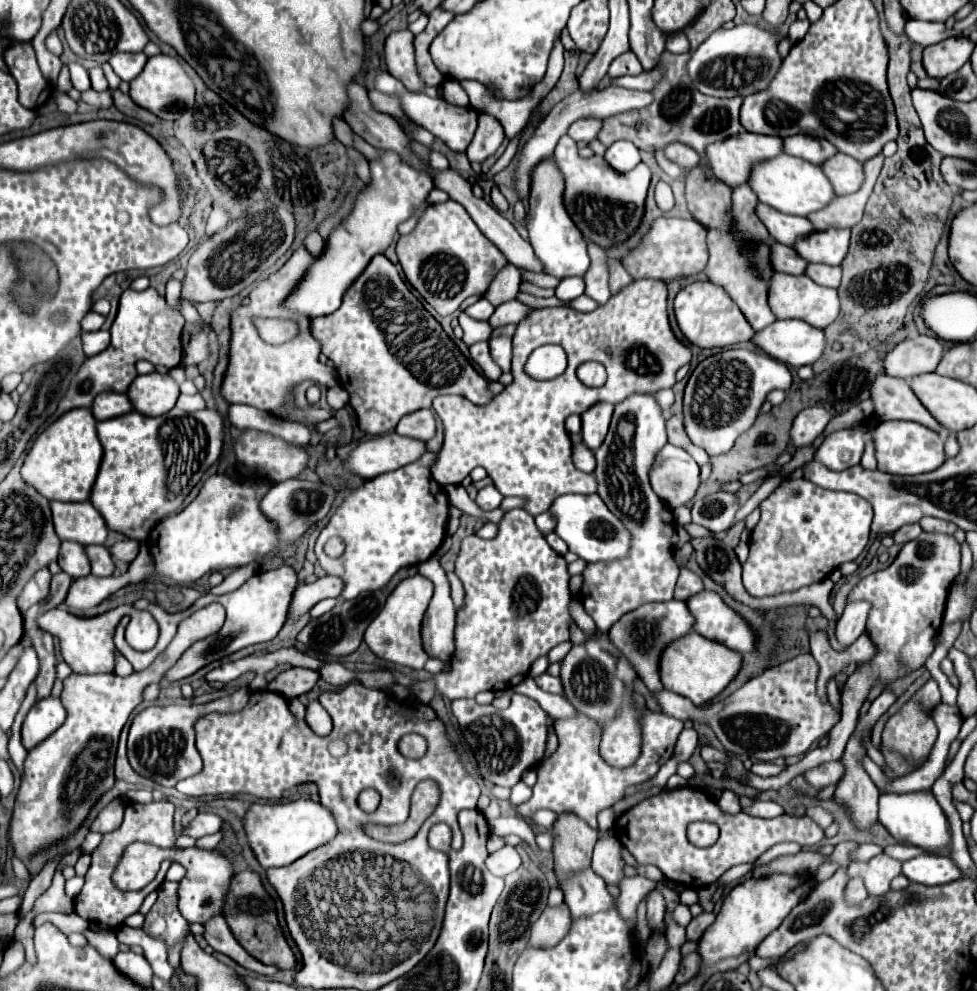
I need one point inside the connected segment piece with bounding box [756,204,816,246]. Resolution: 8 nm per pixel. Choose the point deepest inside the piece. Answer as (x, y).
(784, 228)

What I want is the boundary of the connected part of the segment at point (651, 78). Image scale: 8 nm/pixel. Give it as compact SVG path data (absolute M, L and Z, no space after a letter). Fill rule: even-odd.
M654 68L650 72L642 72L636 76L620 76L612 80L612 86L624 86L628 90L652 90L652 86L660 80L660 70Z

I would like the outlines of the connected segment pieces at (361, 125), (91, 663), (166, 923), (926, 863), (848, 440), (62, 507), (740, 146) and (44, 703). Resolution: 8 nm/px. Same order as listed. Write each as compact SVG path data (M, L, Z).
M350 82L348 96L350 102L348 108L344 110L344 120L348 122L348 126L374 148L396 150L400 156L404 156L404 160L420 168L420 162L408 150L408 138L400 130L398 122L390 114L376 112L370 106L366 88L358 82Z
M54 608L42 612L36 618L42 630L48 630L52 636L60 638L62 658L70 664L70 668L78 674L98 674L98 672L112 672L114 670L114 630L116 630L116 616L106 612L96 618L76 618L66 610Z
M164 882L158 888L158 900L152 910L146 914L144 930L152 936L158 936L168 942L168 958L170 964L180 968L180 953L186 937L190 934L190 924L180 916L176 904L176 882Z
M920 854L916 858L906 860L902 864L902 874L910 882L926 886L938 886L960 878L960 870L954 866L954 862L946 856L936 856L936 854Z
M848 428L830 434L822 446L816 450L816 460L820 460L830 470L846 470L856 466L862 458L866 444L866 432L860 428Z
M50 502L50 506L60 540L72 540L82 546L106 542L108 526L90 502Z
M752 132L732 136L706 148L706 156L716 178L732 188L750 178L754 164L780 154L784 154L784 140L780 136L760 136Z
M48 696L40 698L28 712L22 726L22 744L26 750L48 738L56 728L60 728L66 720L66 710L60 698Z

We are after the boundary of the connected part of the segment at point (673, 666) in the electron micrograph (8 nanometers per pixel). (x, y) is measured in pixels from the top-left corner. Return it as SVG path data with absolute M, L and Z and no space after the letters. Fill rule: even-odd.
M696 632L682 636L682 640L674 640L660 660L660 676L664 688L690 698L696 706L704 706L714 700L740 672L742 656L724 644L712 642Z

